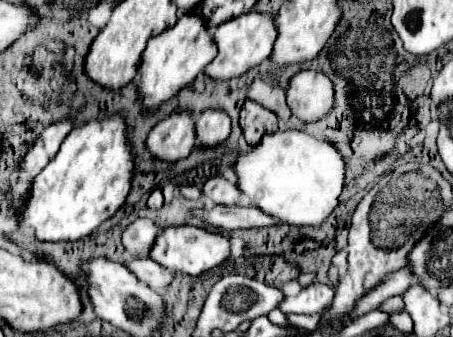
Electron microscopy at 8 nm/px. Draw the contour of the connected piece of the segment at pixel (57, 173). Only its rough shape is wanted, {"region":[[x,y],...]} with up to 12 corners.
{"region":[[119,119],[75,127],[33,179],[19,225],[87,237],[125,203]]}

